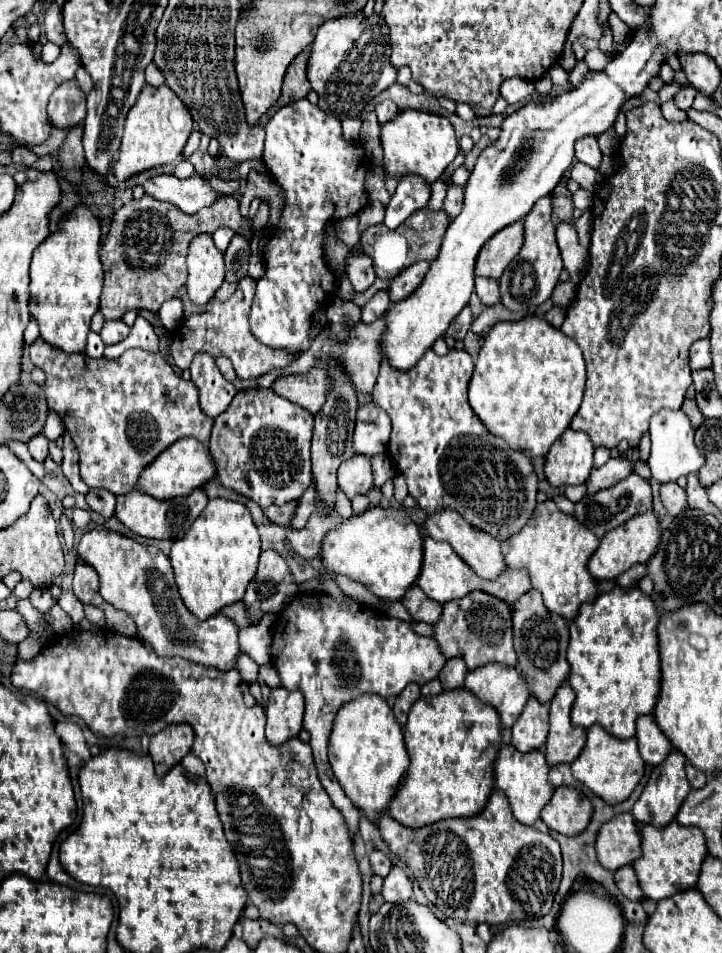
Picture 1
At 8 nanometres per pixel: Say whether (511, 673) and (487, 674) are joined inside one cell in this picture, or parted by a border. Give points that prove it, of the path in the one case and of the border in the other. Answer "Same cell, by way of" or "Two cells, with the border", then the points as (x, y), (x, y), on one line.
Same cell, by way of (499, 673)

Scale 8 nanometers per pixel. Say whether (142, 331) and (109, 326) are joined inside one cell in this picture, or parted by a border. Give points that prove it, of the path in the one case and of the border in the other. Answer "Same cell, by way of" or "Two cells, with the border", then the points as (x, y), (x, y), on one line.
Two cells, with the border (107, 346), (118, 344), (120, 343), (120, 341), (126, 339), (126, 337), (128, 337), (128, 335), (130, 334), (131, 326)

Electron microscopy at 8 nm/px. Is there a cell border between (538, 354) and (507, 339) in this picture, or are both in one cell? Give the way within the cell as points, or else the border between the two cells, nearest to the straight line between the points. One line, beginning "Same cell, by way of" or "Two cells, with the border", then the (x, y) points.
Same cell, by way of (515, 339)

